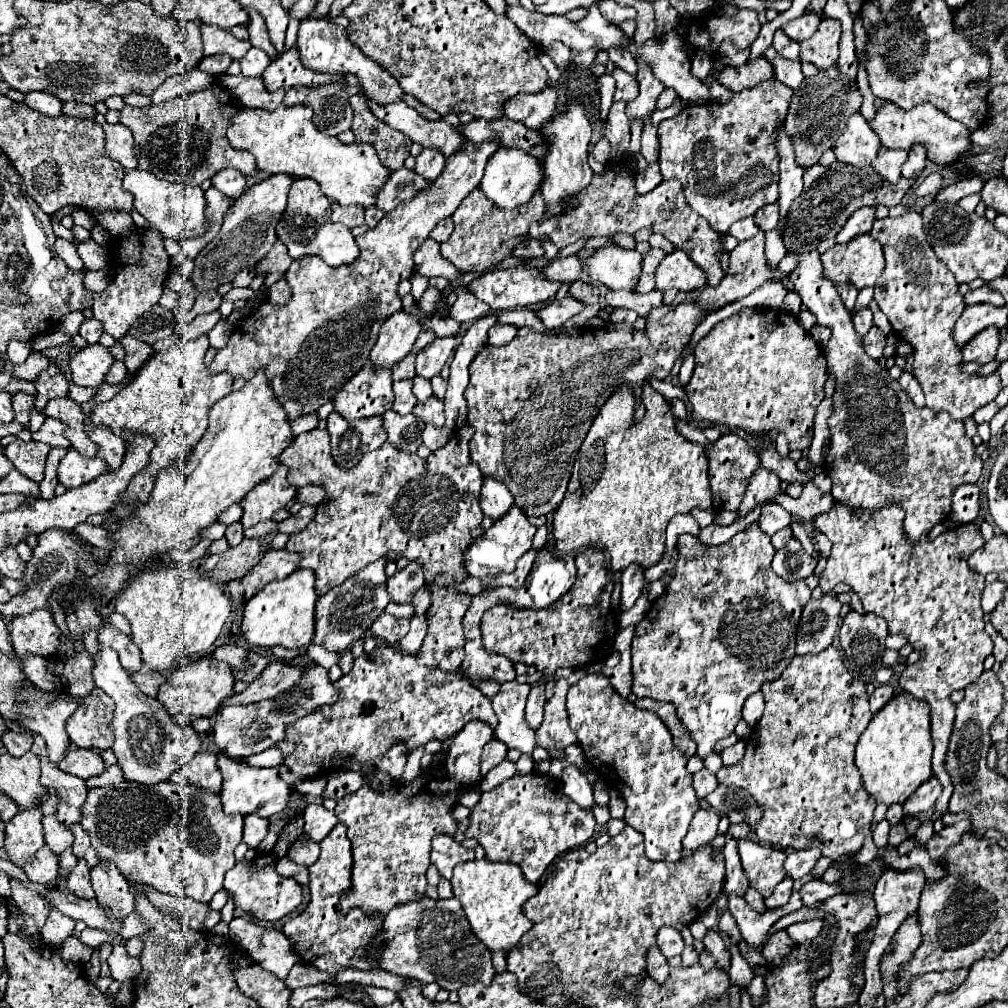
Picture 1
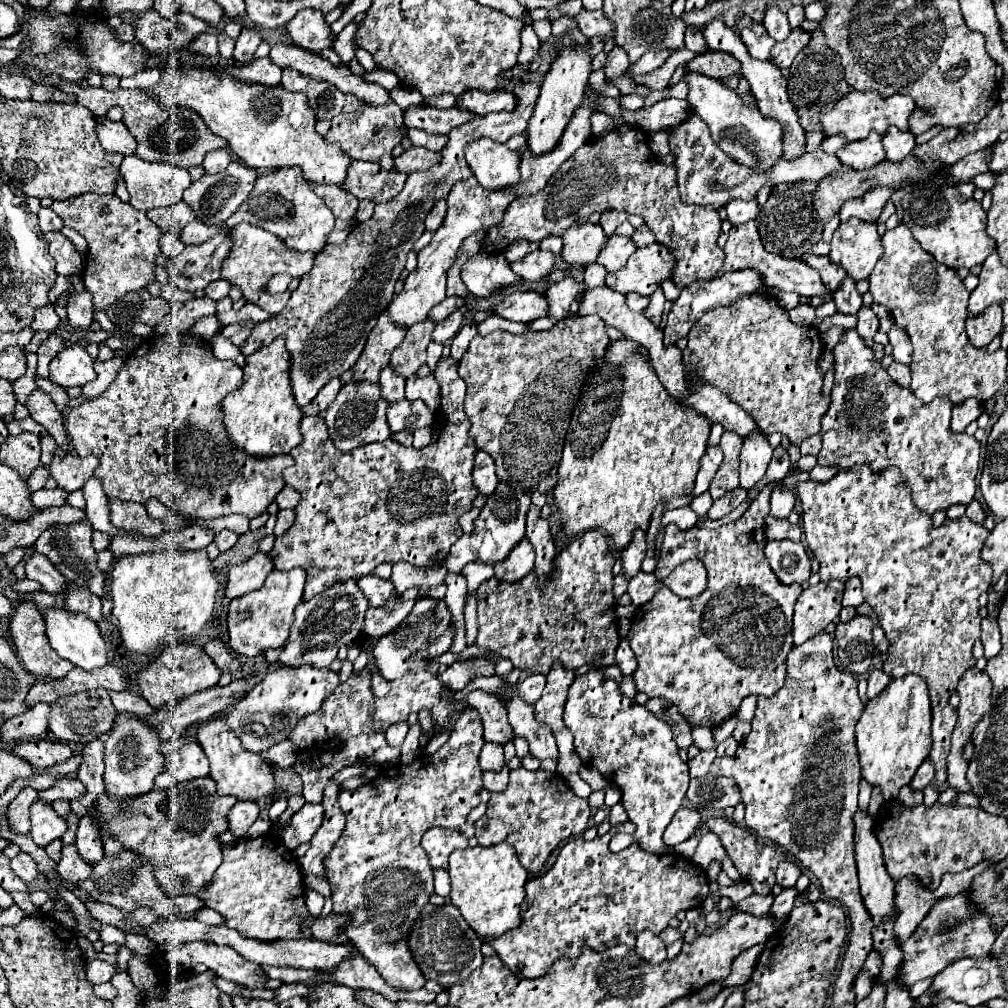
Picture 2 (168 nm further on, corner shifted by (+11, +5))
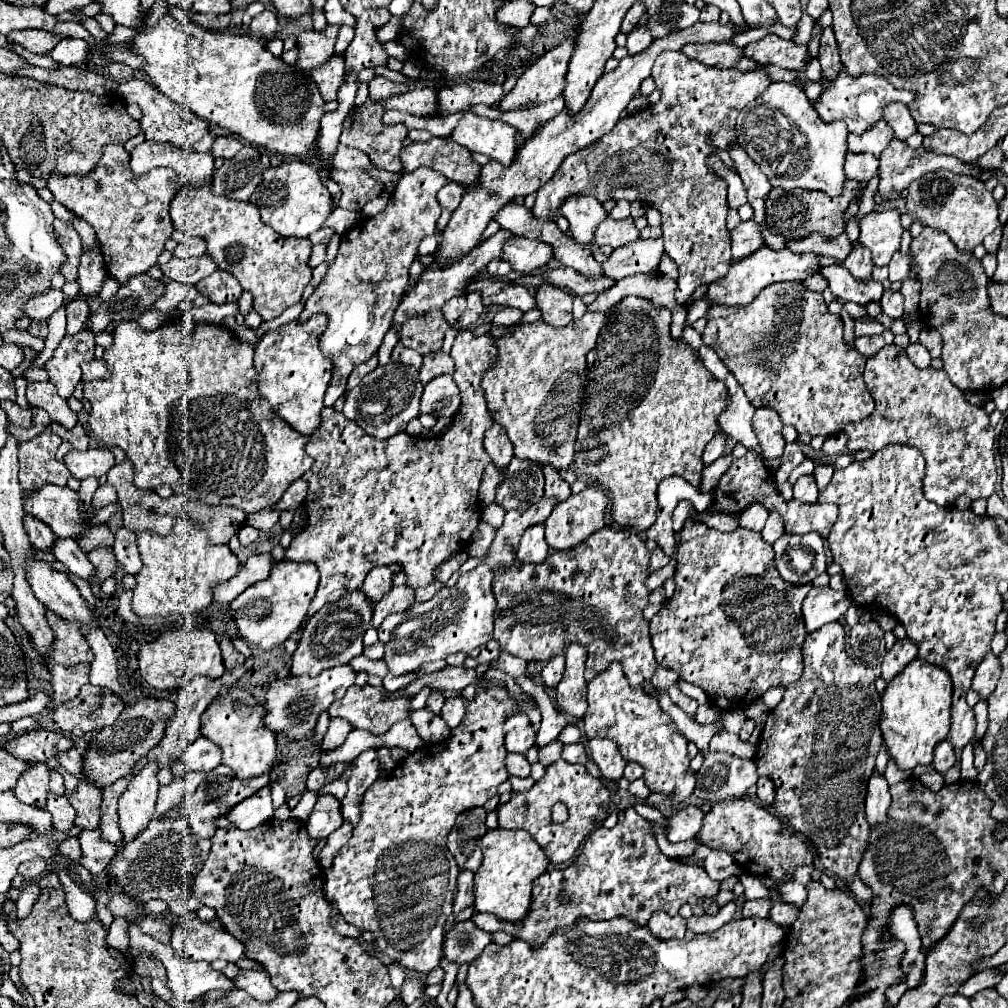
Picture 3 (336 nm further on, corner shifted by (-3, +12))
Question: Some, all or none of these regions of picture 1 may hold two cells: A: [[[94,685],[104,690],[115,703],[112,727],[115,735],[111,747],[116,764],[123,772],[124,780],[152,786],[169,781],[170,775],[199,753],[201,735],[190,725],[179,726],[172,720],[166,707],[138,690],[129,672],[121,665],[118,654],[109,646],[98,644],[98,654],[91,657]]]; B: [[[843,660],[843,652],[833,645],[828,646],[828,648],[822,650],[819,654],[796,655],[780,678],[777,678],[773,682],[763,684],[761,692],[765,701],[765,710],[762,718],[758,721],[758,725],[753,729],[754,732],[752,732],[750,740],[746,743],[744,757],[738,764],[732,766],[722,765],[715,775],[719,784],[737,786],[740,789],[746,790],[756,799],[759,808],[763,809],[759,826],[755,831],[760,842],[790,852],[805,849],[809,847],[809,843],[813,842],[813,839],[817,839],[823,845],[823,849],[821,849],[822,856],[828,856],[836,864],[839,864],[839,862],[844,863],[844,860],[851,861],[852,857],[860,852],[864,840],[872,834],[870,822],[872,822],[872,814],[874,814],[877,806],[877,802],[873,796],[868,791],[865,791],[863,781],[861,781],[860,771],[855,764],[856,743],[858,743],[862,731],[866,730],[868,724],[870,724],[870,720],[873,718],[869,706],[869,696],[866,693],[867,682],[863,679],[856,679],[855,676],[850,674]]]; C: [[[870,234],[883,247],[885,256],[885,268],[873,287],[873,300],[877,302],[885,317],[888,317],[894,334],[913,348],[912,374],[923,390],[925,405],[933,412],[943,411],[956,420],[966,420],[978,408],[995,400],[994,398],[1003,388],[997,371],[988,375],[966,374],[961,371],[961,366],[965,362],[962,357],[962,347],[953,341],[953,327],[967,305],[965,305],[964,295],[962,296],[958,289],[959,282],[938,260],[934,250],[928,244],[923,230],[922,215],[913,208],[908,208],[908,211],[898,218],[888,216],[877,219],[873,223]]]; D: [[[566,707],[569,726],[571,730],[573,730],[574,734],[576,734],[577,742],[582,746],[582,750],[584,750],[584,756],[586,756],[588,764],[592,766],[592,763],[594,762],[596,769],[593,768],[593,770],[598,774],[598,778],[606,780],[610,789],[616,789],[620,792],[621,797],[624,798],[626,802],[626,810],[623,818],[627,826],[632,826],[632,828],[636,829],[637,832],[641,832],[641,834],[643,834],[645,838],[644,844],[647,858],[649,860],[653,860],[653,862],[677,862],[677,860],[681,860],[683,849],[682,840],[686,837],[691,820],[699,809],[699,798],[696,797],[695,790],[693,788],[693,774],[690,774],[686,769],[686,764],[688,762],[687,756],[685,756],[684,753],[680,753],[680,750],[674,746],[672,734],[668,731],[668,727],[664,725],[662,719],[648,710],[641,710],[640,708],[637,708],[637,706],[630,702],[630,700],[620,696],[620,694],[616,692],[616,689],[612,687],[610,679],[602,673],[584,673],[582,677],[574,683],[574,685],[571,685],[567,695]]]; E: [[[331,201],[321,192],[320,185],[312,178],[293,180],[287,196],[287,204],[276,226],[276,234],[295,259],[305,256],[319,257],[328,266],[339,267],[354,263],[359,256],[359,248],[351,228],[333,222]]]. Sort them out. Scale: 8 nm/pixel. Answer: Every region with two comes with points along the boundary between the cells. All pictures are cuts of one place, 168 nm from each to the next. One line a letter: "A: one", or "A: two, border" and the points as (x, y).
A: one
B: one
C: one
D: one
E: one

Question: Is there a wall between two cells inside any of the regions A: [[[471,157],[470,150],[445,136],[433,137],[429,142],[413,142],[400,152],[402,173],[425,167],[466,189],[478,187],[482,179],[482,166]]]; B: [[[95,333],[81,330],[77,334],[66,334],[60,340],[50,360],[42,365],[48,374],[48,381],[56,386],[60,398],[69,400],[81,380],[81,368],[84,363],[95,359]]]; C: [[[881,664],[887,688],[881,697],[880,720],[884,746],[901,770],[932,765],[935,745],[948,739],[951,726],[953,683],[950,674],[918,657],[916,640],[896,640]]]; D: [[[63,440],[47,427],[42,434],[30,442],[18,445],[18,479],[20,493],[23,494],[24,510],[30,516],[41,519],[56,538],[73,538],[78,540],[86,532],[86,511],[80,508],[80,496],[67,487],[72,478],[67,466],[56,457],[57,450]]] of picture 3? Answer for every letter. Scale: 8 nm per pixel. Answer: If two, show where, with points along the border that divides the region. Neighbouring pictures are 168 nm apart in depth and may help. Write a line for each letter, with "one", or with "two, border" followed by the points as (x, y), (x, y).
A: one
B: one
C: two, border (918, 657), (915, 657), (887, 682)
D: two, border (66, 487), (46, 484), (24, 497)

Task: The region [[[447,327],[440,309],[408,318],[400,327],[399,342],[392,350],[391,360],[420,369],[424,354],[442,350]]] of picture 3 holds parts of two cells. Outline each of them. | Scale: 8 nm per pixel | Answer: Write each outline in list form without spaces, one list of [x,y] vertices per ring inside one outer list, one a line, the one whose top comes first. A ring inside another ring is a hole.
[[[440,309],[430,310],[407,319],[398,332],[399,341],[407,348],[424,355],[442,350],[448,322]]]
[[[400,341],[397,342],[392,351],[393,354],[391,354],[391,360],[394,360],[394,362],[416,366],[417,369],[420,369],[422,366],[423,355],[418,353],[416,350],[407,348],[407,346],[401,344]]]

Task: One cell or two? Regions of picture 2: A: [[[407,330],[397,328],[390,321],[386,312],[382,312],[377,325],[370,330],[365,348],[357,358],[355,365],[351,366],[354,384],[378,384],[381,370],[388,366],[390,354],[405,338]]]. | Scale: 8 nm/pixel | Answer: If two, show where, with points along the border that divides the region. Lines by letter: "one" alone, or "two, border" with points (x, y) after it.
A: one

